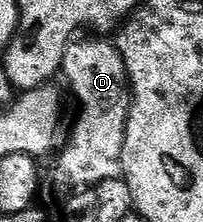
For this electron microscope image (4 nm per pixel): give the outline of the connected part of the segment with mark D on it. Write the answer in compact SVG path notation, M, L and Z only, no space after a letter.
M105 37L74 38L65 51L61 71L81 108L65 152L57 159L57 183L71 189L97 189L108 179L122 178L121 158L129 116L131 88L127 65L116 42Z

